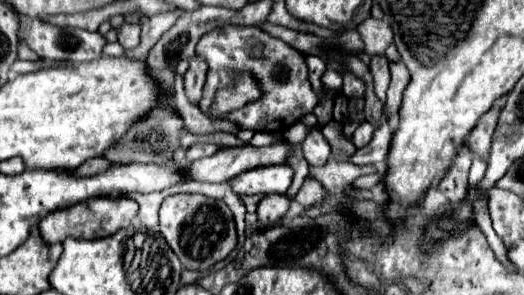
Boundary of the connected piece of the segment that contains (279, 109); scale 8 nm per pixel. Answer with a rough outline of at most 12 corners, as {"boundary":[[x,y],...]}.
{"boundary":[[259,26],[199,40],[209,64],[203,100],[231,72],[263,84],[263,100],[227,116],[285,132],[319,102],[305,56]]}

